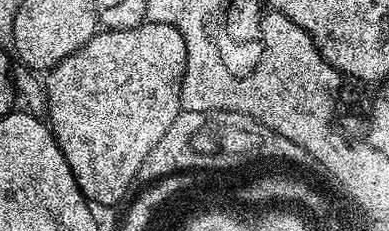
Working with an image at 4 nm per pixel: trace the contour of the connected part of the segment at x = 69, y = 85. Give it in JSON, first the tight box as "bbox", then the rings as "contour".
{"bbox":[45,20,186,207],"contour":[[[147,20],[131,30],[99,29],[97,34],[90,37],[88,44],[84,44],[79,50],[72,52],[72,56],[64,56],[64,60],[60,60],[60,64],[56,64],[45,75],[46,114],[48,115],[50,133],[53,134],[58,142],[58,147],[64,156],[64,160],[68,160],[68,168],[87,202],[95,207],[114,206],[129,192],[130,185],[136,182],[138,178],[140,164],[144,164],[144,156],[148,156],[148,152],[152,152],[152,148],[156,148],[156,140],[160,140],[160,136],[164,136],[164,132],[168,132],[168,127],[171,126],[172,120],[176,120],[176,116],[182,110],[182,77],[185,75],[186,45],[184,44],[184,36],[181,29],[170,20],[165,22]]]}

